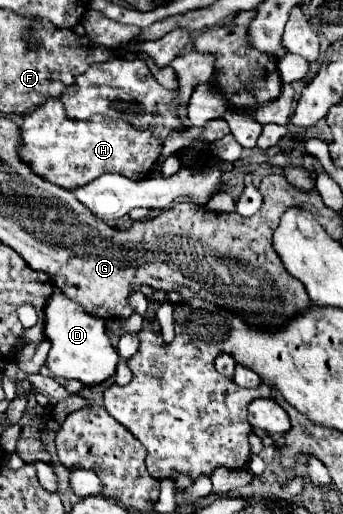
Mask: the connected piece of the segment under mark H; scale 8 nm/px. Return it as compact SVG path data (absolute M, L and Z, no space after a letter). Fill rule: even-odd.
M48 98L42 106L24 116L24 122L20 126L24 148L20 152L20 158L30 162L34 172L62 188L88 184L104 172L120 172L122 176L128 176L132 180L148 178L162 150L162 144L158 140L152 140L148 132L134 130L130 124L124 124L124 130L120 132L115 128L115 123L123 123L122 118L111 121L95 115L90 119L72 120L66 116L66 108L60 98ZM94 117L103 121L90 120Z

